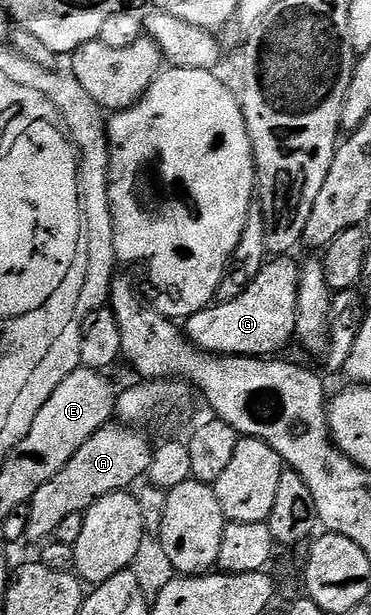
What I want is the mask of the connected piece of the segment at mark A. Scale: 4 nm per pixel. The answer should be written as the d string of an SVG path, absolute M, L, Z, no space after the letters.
M106 425L96 431L91 438L83 441L83 449L51 477L33 494L27 506L27 529L25 539L40 544L50 537L56 536L59 525L69 515L85 512L99 497L107 497L107 493L124 491L132 488L137 478L144 476L151 465L151 443L144 439L140 430L124 425Z

